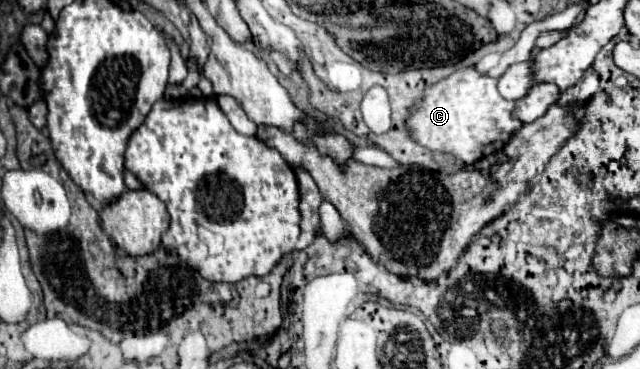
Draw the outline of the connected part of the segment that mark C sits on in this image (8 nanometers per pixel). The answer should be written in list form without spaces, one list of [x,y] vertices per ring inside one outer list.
[[[467,67],[429,87],[425,99],[411,111],[407,125],[423,147],[449,153],[457,161],[473,165],[479,159],[501,151],[509,137],[523,125],[511,117],[513,107],[513,101],[505,101],[499,95],[497,79],[485,77],[477,69]]]

